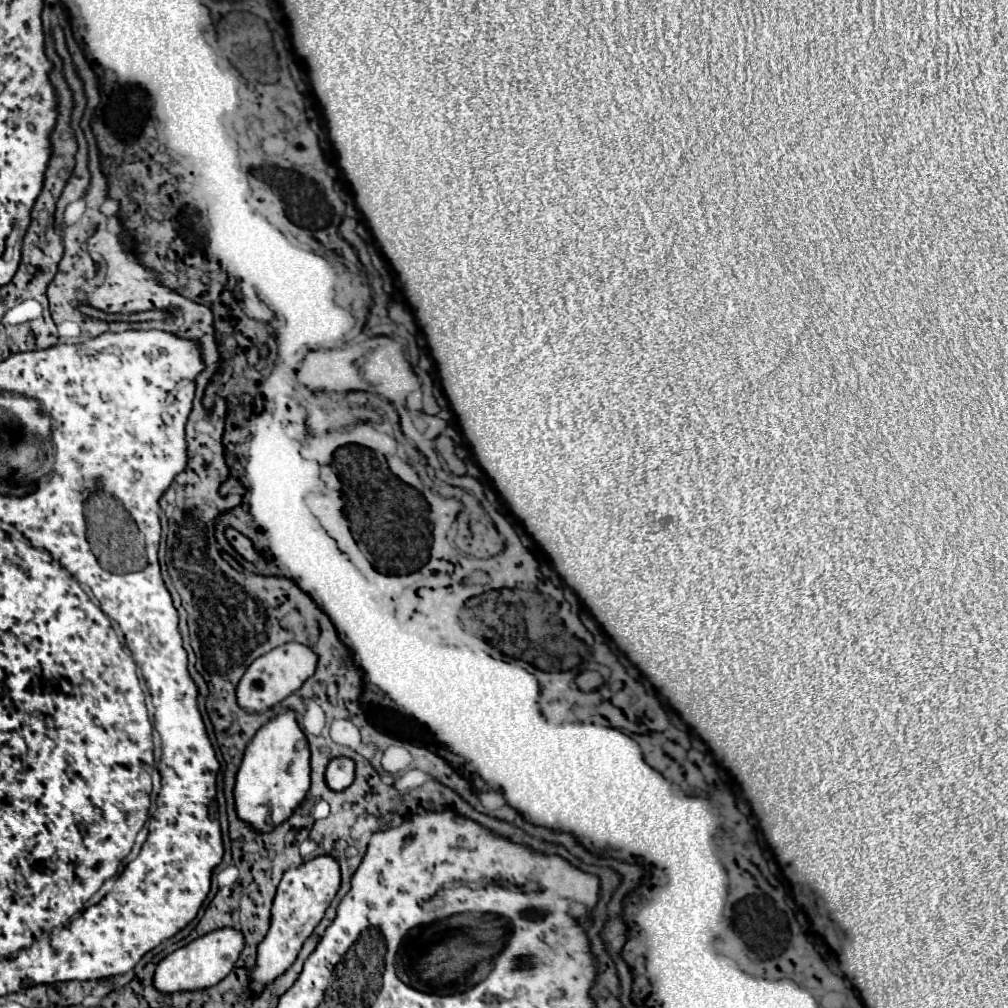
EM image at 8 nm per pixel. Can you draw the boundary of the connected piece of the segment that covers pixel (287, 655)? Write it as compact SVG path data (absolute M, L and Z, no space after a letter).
M286 642L284 646L278 646L276 650L270 650L268 654L256 658L252 666L244 672L242 680L238 682L238 704L246 710L266 710L278 702L282 702L286 696L296 692L316 670L318 666L318 654L300 642Z

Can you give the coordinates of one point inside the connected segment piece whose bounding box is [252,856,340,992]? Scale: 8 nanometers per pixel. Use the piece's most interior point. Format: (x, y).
(305, 892)

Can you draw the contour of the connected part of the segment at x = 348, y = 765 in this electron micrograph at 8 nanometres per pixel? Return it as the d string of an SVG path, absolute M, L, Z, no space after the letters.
M332 758L326 768L326 782L332 790L344 790L354 782L356 764L350 758Z

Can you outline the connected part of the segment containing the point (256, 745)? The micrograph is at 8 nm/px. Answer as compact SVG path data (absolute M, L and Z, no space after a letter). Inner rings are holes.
M284 710L268 720L248 742L240 770L236 774L234 800L238 816L258 832L270 832L284 822L304 800L310 788L310 746L296 722L294 710Z

